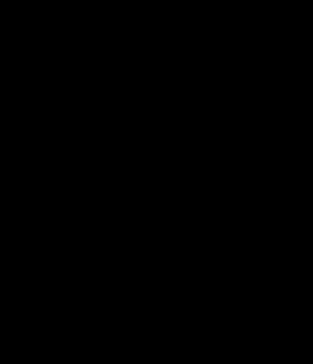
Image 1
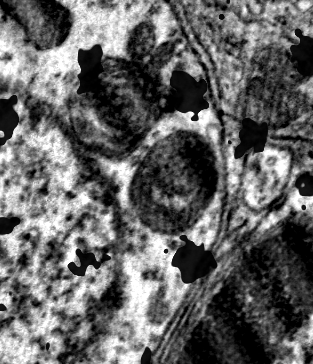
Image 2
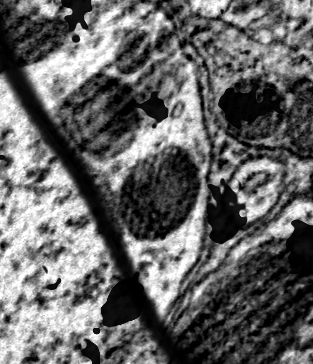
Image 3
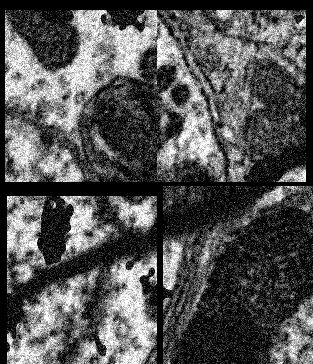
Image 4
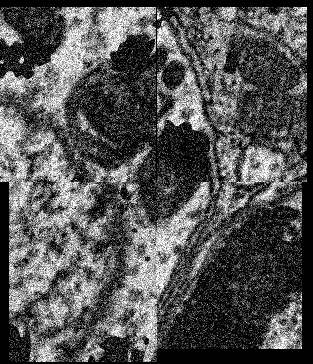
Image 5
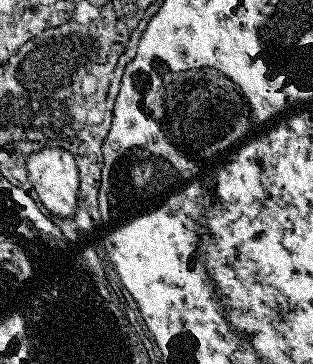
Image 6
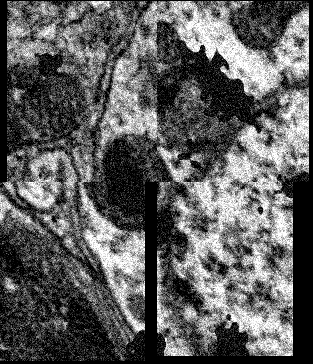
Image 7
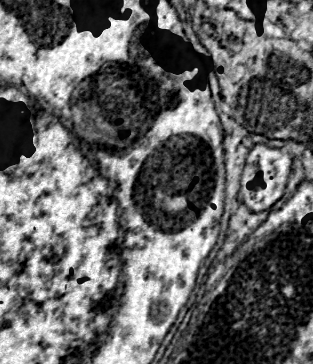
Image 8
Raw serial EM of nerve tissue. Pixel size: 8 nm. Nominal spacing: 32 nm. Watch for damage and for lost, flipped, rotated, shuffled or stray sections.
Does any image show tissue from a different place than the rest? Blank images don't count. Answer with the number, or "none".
none

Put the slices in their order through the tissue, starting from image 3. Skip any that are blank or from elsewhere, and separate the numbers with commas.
3, 7, 8, 2, 4, 5, 6

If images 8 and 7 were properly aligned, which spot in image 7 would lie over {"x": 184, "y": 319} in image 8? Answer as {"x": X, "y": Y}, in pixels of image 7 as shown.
{"x": 116, "y": 316}

